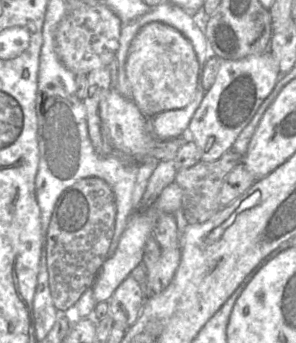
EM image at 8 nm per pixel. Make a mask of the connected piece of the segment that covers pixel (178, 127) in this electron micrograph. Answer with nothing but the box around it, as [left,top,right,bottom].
[151,84,206,139]

